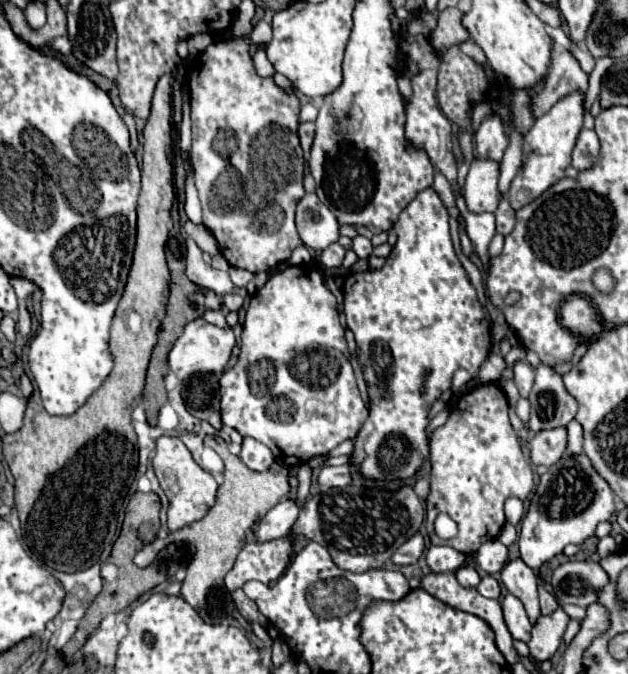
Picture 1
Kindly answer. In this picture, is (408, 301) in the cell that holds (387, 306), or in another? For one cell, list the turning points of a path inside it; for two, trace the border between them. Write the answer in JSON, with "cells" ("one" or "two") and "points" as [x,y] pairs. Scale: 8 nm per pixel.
{"cells":"one","points":[[397,305]]}

